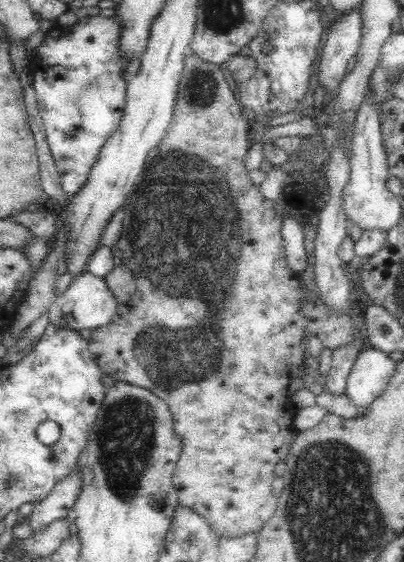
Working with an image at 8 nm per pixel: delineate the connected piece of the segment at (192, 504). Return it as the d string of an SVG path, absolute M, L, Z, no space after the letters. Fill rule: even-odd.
M187 54L184 63L184 70L181 76L182 80L180 81L180 86L178 87L178 98L177 98L177 106L175 106L175 110L173 110L173 118L169 124L169 128L163 140L158 144L157 155L152 159L149 159L151 164L148 166L149 170L147 170L146 175L143 178L143 182L139 182L139 186L134 186L131 194L126 196L122 207L124 209L124 217L122 219L122 229L119 234L118 240L110 247L110 251L114 258L119 257L119 262L128 267L129 270L132 271L132 275L136 279L136 290L133 297L129 300L129 303L125 304L125 306L119 306L116 308L116 313L113 315L112 321L105 326L100 326L99 328L92 329L92 333L90 338L88 339L88 349L91 351L95 362L99 365L102 374L105 376L110 376L115 381L127 382L132 384L133 386L140 386L141 388L145 388L156 394L161 400L164 400L167 405L169 405L169 409L171 409L171 413L173 413L173 429L177 432L177 436L181 436L183 438L183 442L185 442L185 448L183 448L183 452L181 452L181 456L179 456L179 464L177 464L177 468L175 468L173 472L173 486L174 490L178 496L179 506L185 506L190 510L193 510L194 513L197 512L197 515L201 516L202 519L205 518L215 530L217 530L217 534L221 536L221 534L225 534L225 538L231 538L236 536L241 536L241 534L245 534L247 530L259 530L267 520L269 520L269 516L275 512L275 508L277 508L277 496L273 496L271 492L271 482L276 478L275 468L277 468L277 463L283 458L287 457L290 453L290 448L292 442L295 438L294 428L287 428L287 426L291 426L293 424L293 416L297 414L298 409L294 404L291 404L291 400L287 400L287 398L291 398L291 392L293 390L297 390L297 388L302 388L306 385L305 379L301 375L301 350L299 350L299 338L301 338L301 334L303 332L317 332L319 334L319 338L322 341L322 344L327 348L339 348L339 346L349 346L349 344L355 344L355 333L353 333L353 321L351 321L351 317L349 316L336 316L336 314L332 313L332 310L328 310L328 307L325 307L325 303L321 304L321 306L317 306L318 300L313 300L313 302L307 302L307 304L303 304L303 306L299 306L301 304L301 298L305 298L305 296L301 296L301 292L299 292L299 288L297 288L297 278L293 276L293 274L289 274L289 270L285 272L285 268L287 268L287 251L285 251L285 241L283 240L280 228L281 228L281 219L277 216L277 213L274 209L274 202L263 197L261 191L259 191L259 187L253 184L252 179L249 176L249 171L245 167L244 158L250 150L251 143L247 140L247 132L249 132L249 127L243 120L241 120L241 109L239 108L239 104L237 104L237 100L235 100L235 94L233 90L231 90L231 86L227 84L227 80L223 78L223 72L219 70L219 65L209 64L199 58L196 55Z

